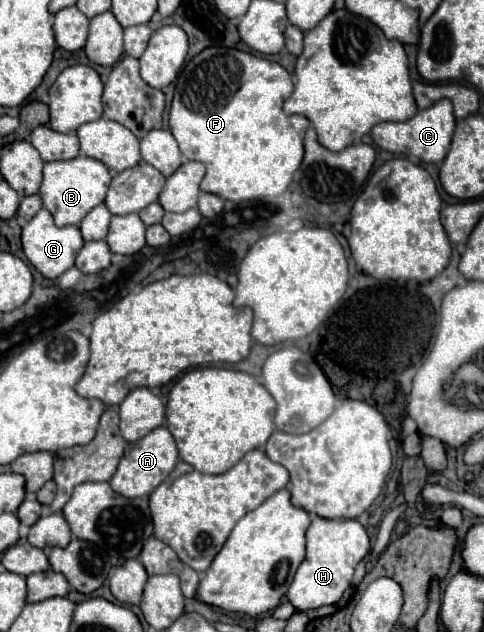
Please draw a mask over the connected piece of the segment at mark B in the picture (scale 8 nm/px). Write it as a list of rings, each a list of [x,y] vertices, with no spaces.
[[[77,156],[73,160],[57,160],[45,164],[39,196],[43,206],[55,218],[55,224],[63,228],[69,224],[79,224],[81,218],[89,214],[89,210],[93,210],[97,204],[103,204],[109,182],[111,182],[111,174],[107,166],[89,156]]]

